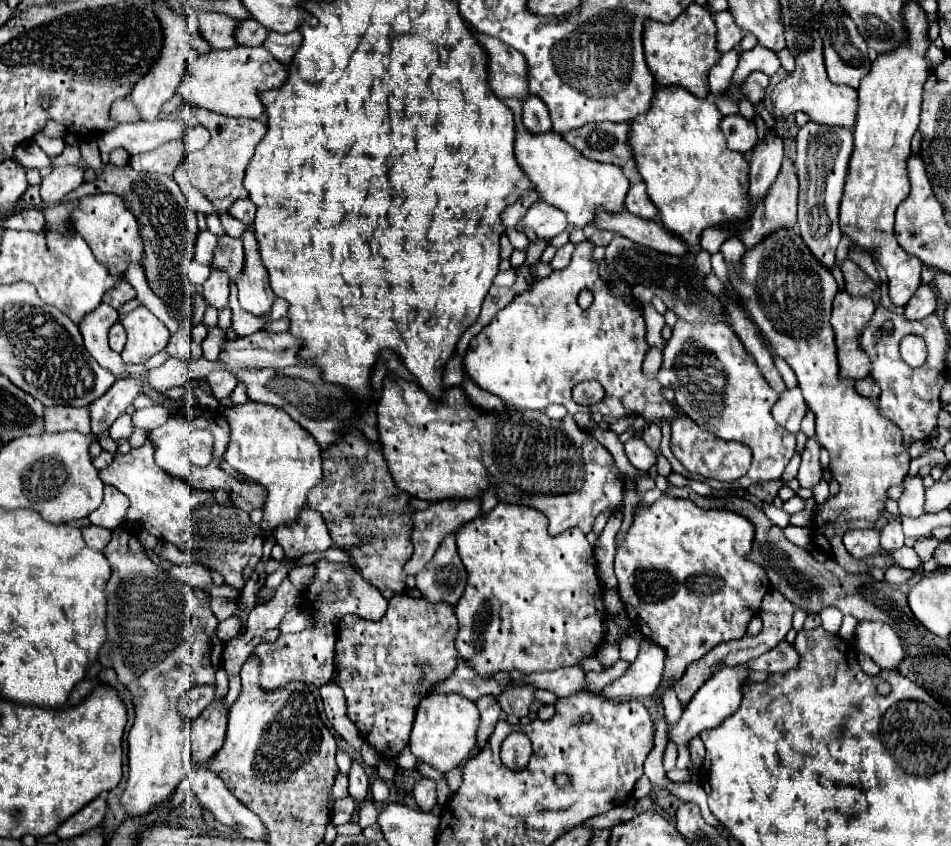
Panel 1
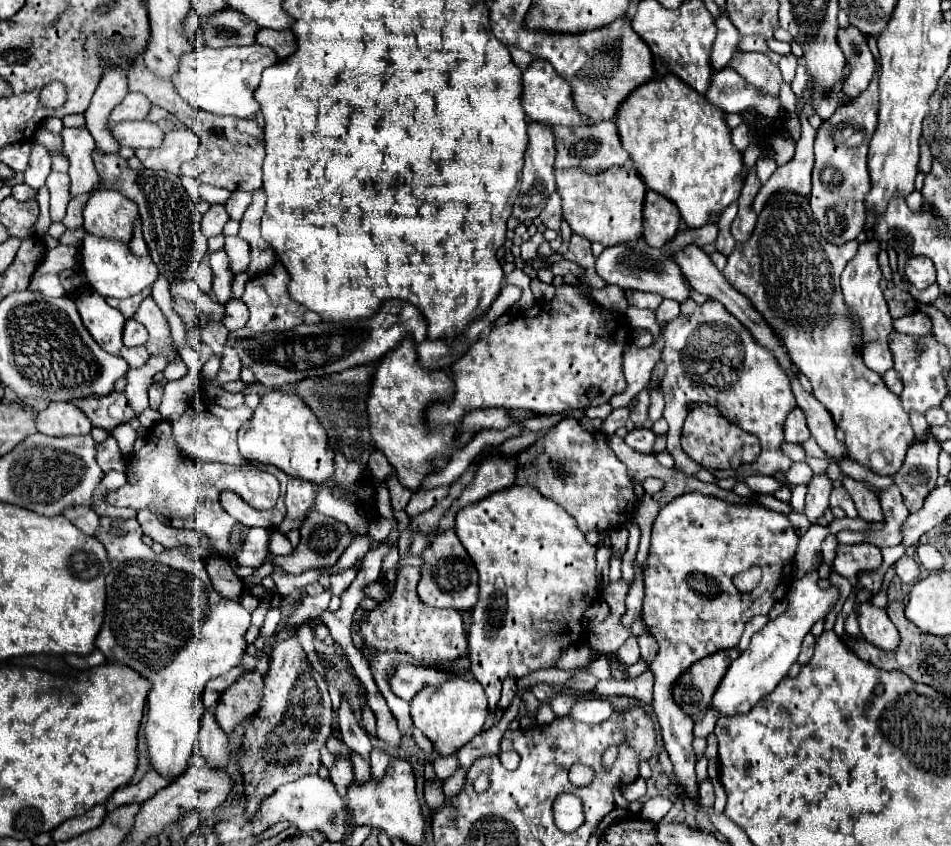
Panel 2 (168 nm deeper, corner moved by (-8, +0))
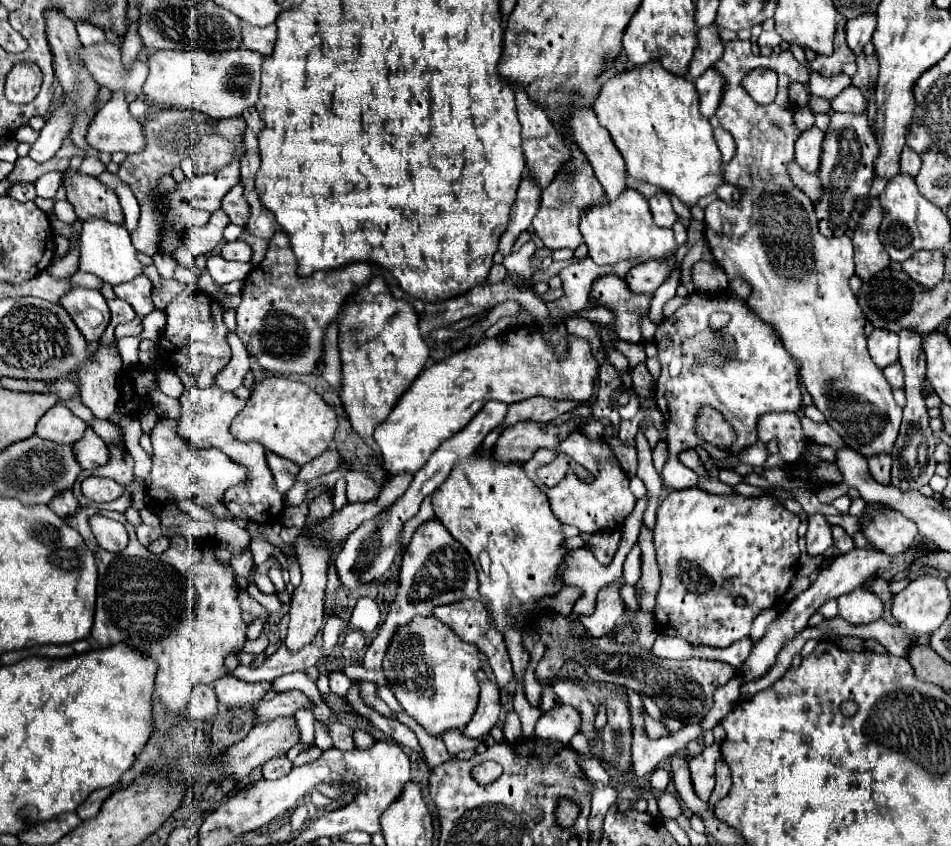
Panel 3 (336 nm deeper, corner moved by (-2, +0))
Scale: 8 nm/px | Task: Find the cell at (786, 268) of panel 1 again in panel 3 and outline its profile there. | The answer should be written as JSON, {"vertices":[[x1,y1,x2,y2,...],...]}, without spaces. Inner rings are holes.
{"vertices":[[750,41,724,43,724,55,714,65,714,69,720,71,726,79,724,99,716,111,716,117,720,119,722,127,728,133,732,133,736,141,736,155,728,165,724,165,724,179,734,187,742,187,744,195,736,205,726,205,724,201,718,199,706,207,704,237,710,245,710,251,716,263,724,269,728,283,732,283,734,279,742,279,750,285,752,291,744,299,746,305,762,321,772,323,774,331,784,343,784,349,800,365,802,385,808,389,808,393,814,399,814,405,826,415,828,425,842,437,842,441,852,449,860,451,868,459,876,455,890,455,900,431,902,409,896,405,892,389,888,387,888,381,882,375,882,369,872,363,866,349,866,335,864,335,866,315,858,311,858,301,848,287,848,281,854,275,852,239,848,237,826,239,824,235,820,235,812,201,792,183,792,179,786,173,786,165,794,159,794,141,800,135,800,131,792,123,794,105,788,99,786,87,792,81,808,83,808,69,794,59,792,51,756,55,752,51],[756,67,770,67,778,73,778,95,770,105,758,105,742,87,742,79]]}

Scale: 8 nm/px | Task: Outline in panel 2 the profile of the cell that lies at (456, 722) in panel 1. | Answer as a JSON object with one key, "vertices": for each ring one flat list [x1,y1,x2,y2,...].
{"vertices":[[460,675,444,679,438,687,422,687,410,701,410,717,418,729,434,743,434,749,442,755,454,755,462,745,470,743,476,735,484,731,484,721,488,717,488,703,482,685]]}

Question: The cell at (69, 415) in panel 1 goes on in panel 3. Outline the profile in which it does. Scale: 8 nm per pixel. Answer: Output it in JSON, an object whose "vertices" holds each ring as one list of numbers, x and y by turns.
{"vertices":[[56,403,48,413,44,413,36,427,38,437,54,443,76,443,84,431,86,423,62,403]]}

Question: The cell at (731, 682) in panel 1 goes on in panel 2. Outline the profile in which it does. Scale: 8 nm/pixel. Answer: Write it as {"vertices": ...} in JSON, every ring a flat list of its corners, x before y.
{"vertices":[[810,575,796,581,788,593,788,607,776,619,770,619,764,629,756,631,750,639,748,651,742,651,740,657,728,667,722,683,718,685,710,707,718,709,722,715,736,715,750,711,764,695,774,691,774,687,786,677,790,665,798,659,800,645,804,637,810,633,812,625,824,619,834,605,840,601,840,589,830,585,828,589,820,589,810,581]]}

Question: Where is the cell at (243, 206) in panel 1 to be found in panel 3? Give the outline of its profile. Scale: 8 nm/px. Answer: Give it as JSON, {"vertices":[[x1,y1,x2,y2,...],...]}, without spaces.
{"vertices":[[238,183,222,199,222,209,226,211,226,215,230,217,230,221,236,223,236,225,244,225,244,219,248,219,248,205,244,203,242,191,244,189]]}

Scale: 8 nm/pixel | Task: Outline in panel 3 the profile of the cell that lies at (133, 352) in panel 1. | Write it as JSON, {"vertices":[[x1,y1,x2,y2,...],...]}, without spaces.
{"vertices":[[140,275,132,283,122,283,120,287,114,289,114,293,120,299,128,301,134,307,134,311,136,311,136,315,140,319,146,317,148,313,152,313,156,309,154,303,152,303,150,291,152,291,152,283,150,283,150,279,146,275]]}

